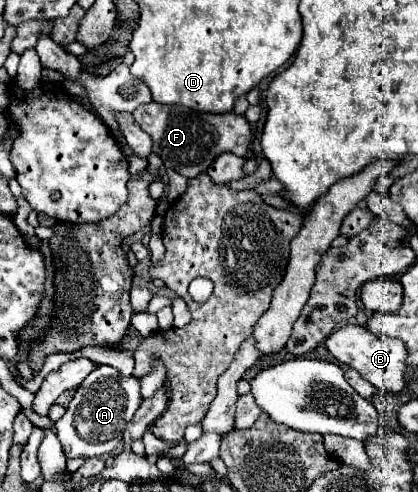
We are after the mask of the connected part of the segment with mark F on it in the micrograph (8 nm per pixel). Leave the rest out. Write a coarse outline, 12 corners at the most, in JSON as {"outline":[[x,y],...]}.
{"outline":[[147,103],[133,111],[165,169],[195,177],[247,157],[243,115]]}

